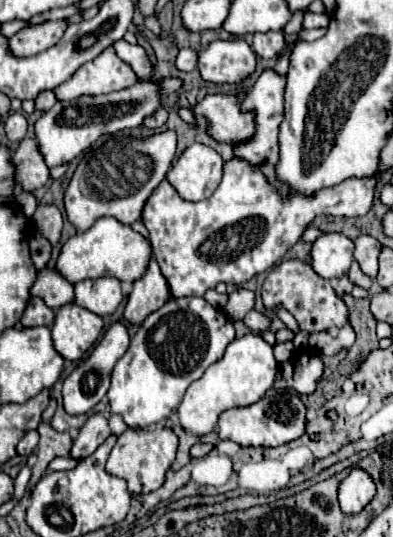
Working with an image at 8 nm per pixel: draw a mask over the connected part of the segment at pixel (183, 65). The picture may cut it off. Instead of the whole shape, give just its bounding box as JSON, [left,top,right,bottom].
[176,47,198,71]

